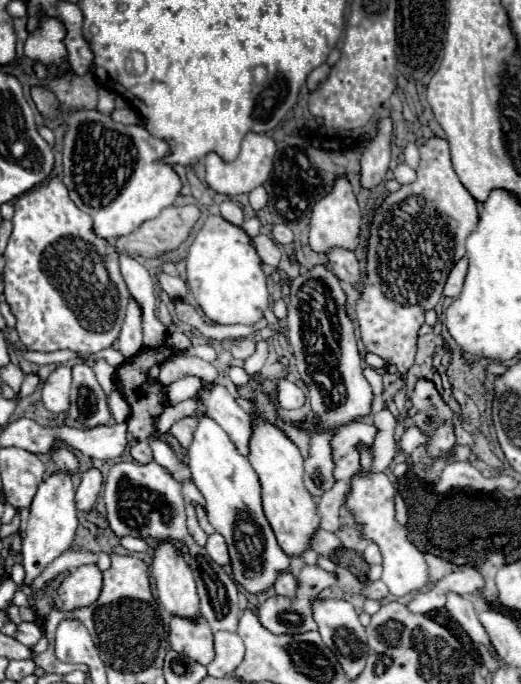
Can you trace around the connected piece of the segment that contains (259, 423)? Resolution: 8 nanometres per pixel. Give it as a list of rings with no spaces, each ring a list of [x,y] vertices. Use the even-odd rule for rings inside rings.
[[[254,414],[252,436],[250,436],[250,452],[248,460],[256,470],[262,484],[262,506],[264,514],[276,534],[280,548],[290,556],[300,556],[308,546],[308,536],[318,528],[316,504],[312,494],[304,488],[304,458],[298,446],[272,422],[268,422],[262,414]]]

